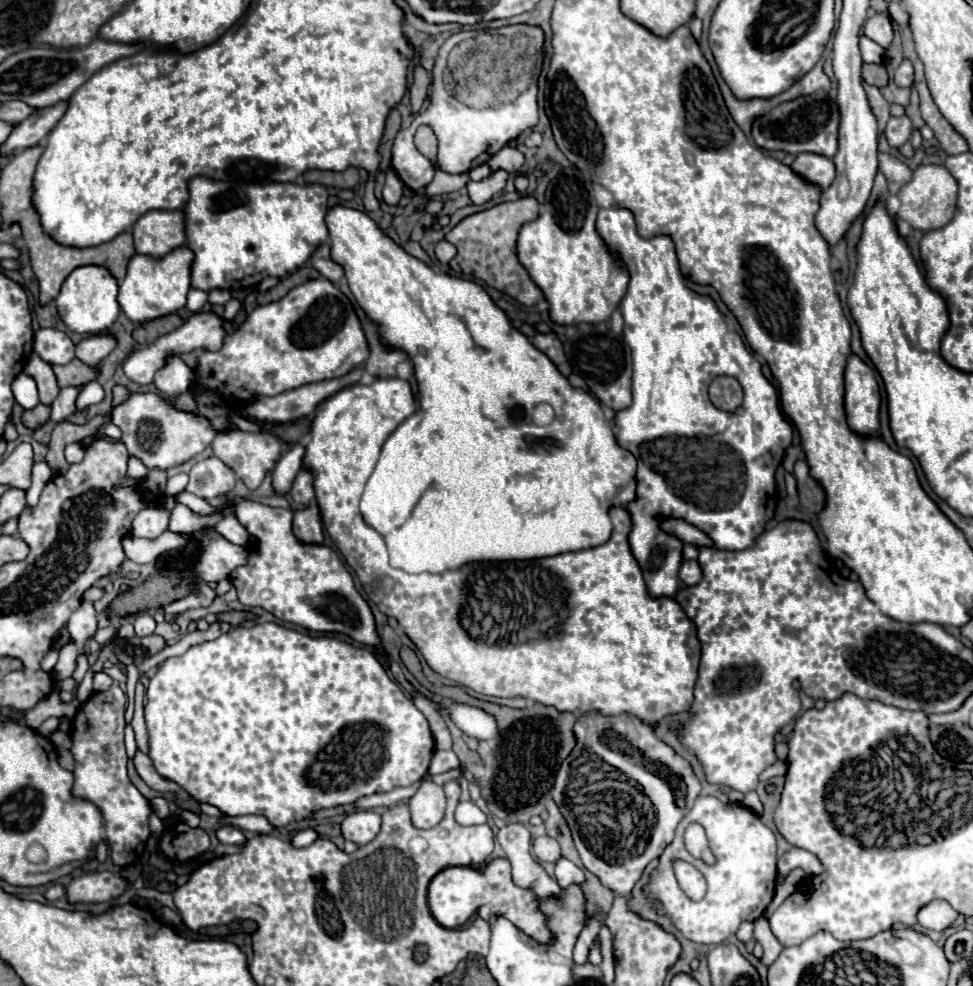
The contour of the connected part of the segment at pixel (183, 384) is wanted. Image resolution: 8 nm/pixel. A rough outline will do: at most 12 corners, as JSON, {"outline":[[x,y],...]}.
{"outline":[[180,357],[154,375],[158,393],[188,393],[194,373]]}

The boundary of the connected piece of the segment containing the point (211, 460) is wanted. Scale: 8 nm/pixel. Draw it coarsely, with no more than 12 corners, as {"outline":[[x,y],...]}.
{"outline":[[218,457],[192,467],[186,491],[210,501],[234,489]]}

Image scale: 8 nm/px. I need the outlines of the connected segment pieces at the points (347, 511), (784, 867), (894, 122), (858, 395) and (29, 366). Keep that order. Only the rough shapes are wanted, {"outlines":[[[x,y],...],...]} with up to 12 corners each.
{"outlines":[[[324,399],[302,465],[368,599],[442,677],[646,725],[700,641],[610,507],[600,547],[410,575],[358,503],[414,413]],[[792,847],[780,855],[778,878],[798,867],[808,873],[822,873],[812,853]],[[890,117],[884,137],[890,147],[900,149],[910,139],[912,121]],[[858,355],[844,373],[844,411],[862,437],[878,435],[880,389]],[[32,355],[24,367],[40,393],[52,405],[60,387],[50,363]]]}

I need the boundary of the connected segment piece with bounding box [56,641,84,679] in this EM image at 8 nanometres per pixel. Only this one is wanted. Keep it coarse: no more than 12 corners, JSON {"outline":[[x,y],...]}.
{"outline":[[74,641],[60,651],[56,663],[60,679],[74,673],[76,655],[84,645]]}

